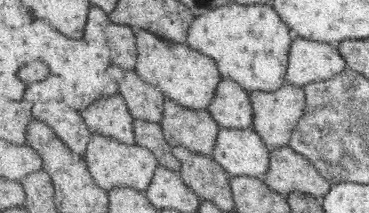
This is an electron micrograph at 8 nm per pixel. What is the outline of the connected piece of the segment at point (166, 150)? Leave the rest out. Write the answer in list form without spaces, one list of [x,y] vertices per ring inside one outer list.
[[[134,118],[135,143],[149,149],[158,163],[169,170],[178,172],[180,161],[172,153],[172,146],[164,138],[160,123]]]

